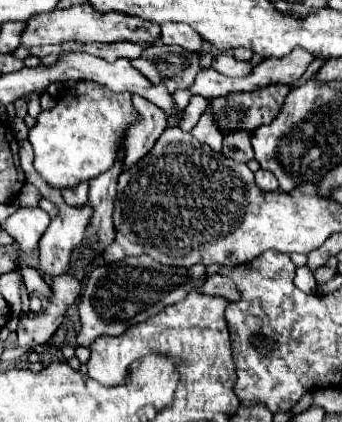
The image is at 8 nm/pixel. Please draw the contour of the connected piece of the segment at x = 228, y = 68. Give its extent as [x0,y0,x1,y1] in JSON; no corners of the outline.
[211,53,253,77]

